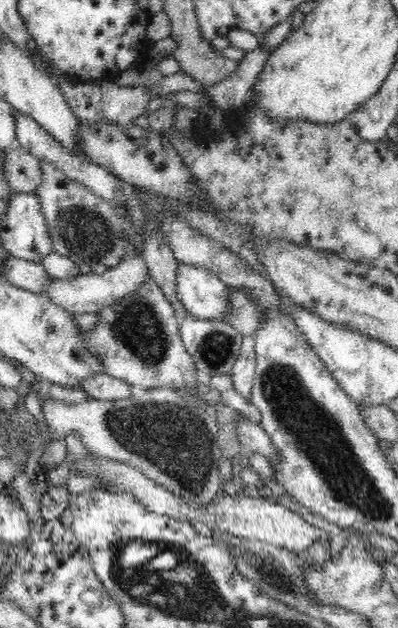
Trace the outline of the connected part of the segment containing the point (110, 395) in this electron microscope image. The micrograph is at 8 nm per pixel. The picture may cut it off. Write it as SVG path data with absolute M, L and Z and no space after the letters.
M96 373L82 381L82 389L90 398L106 401L128 399L132 395L133 385L116 379L106 373Z

